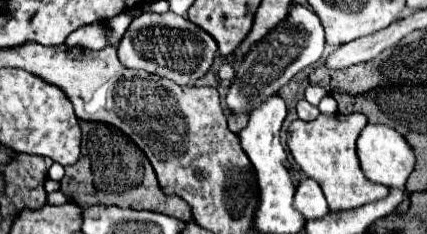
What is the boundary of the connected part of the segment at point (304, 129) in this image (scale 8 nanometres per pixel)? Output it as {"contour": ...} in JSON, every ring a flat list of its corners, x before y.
{"contour":[[320,114,312,122,294,120,288,126,288,150,300,170,314,178,320,188,324,190,324,196,328,200,330,210,346,210,346,208,358,208,370,202,376,202,388,194,388,188,382,184,370,182,364,172,360,170,360,162,356,156,356,138,360,136,360,130,368,124,368,120,362,114]]}

